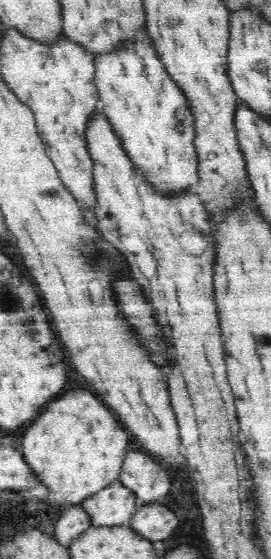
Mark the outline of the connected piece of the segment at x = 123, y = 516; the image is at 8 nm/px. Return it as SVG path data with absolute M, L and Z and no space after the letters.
M117 479L103 491L85 499L81 506L91 523L90 527L115 527L129 525L139 503Z

